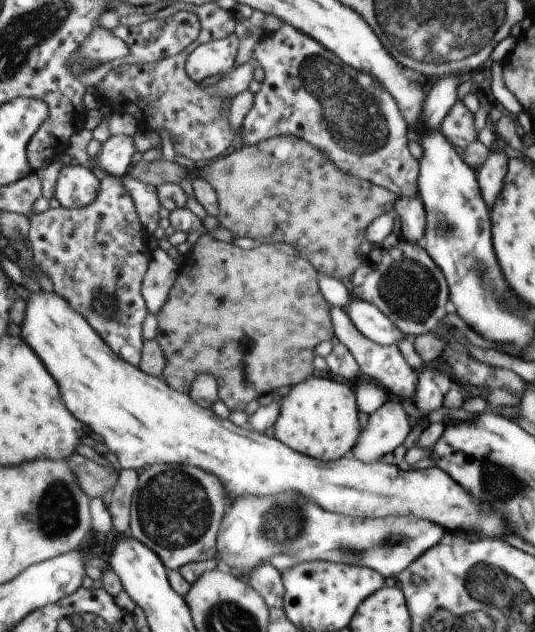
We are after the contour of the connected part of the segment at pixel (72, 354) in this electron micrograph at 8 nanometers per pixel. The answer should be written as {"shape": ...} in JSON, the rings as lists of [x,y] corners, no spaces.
{"shape":[[[55,290],[51,292],[37,291],[30,293],[24,320],[21,323],[21,337],[44,357],[48,369],[56,373],[56,381],[60,381],[62,397],[68,401],[68,407],[82,423],[87,424],[95,433],[101,435],[109,453],[118,457],[122,469],[146,468],[146,465],[168,463],[170,465],[194,465],[212,475],[216,475],[224,489],[228,491],[230,503],[238,497],[270,497],[278,493],[296,491],[302,497],[314,501],[320,509],[328,513],[342,514],[346,517],[386,516],[416,517],[436,522],[442,529],[462,534],[470,539],[500,540],[508,533],[506,521],[498,511],[492,513],[490,505],[480,503],[476,497],[468,493],[459,482],[448,477],[440,468],[433,466],[424,469],[402,470],[399,466],[382,463],[380,459],[372,463],[362,463],[351,455],[342,456],[339,460],[318,461],[316,458],[298,453],[289,448],[278,438],[268,437],[247,425],[234,425],[228,419],[220,419],[212,408],[204,409],[188,393],[174,389],[163,378],[144,373],[139,366],[128,363],[124,358],[104,341],[103,337],[92,327],[82,313],[72,309],[65,297]]]}

